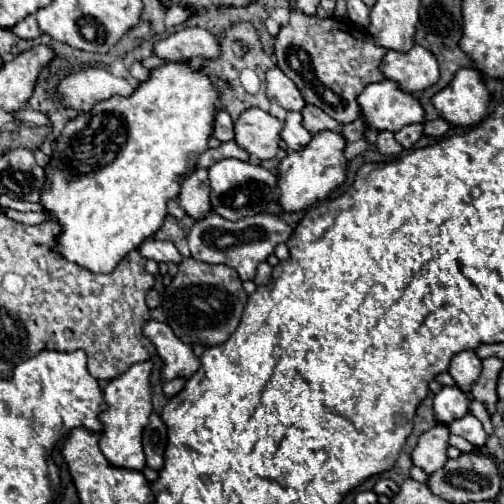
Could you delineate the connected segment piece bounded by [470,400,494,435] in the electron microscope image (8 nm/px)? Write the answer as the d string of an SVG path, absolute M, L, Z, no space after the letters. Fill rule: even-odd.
M471 400L470 411L475 417L479 418L486 433L488 433L488 435L494 435L494 429L490 420L491 417L488 417L488 413L486 413L486 409L484 409L484 404L476 400Z

